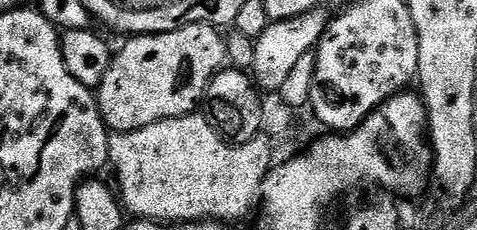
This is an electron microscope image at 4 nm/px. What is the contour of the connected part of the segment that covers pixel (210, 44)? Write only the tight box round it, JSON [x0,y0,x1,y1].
[95,22,228,134]

